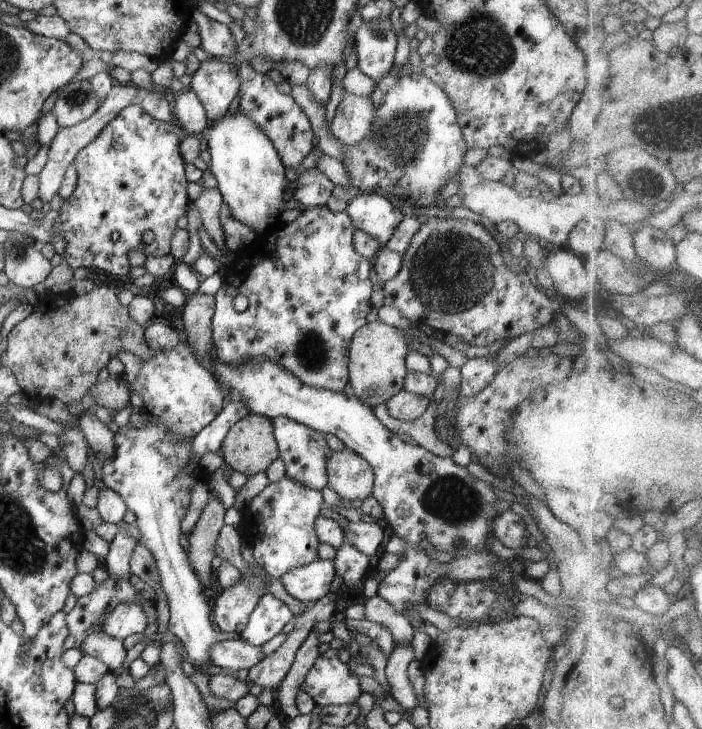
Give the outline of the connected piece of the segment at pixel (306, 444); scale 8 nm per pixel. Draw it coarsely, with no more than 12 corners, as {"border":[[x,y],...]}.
{"border":[[272,419],[286,476],[324,490],[330,454],[322,432]]}

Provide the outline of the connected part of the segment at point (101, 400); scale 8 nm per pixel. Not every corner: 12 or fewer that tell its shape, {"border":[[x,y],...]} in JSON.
{"border":[[125,378],[96,382],[88,392],[109,411],[131,406]]}

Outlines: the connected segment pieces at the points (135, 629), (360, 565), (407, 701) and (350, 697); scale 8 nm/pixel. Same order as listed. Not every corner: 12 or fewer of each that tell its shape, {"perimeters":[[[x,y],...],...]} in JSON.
{"perimeters":[[[138,602],[106,616],[102,631],[124,641],[144,633],[148,618]],[[348,542],[333,562],[344,588],[362,581],[370,559]],[[396,644],[385,676],[391,696],[406,712],[418,708],[408,677],[411,644]],[[337,650],[319,654],[300,688],[317,708],[354,704],[358,676]]]}

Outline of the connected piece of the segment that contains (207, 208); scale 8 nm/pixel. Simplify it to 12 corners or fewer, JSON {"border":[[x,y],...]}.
{"border":[[218,188],[202,189],[195,200],[202,225],[217,248],[227,249]]}

